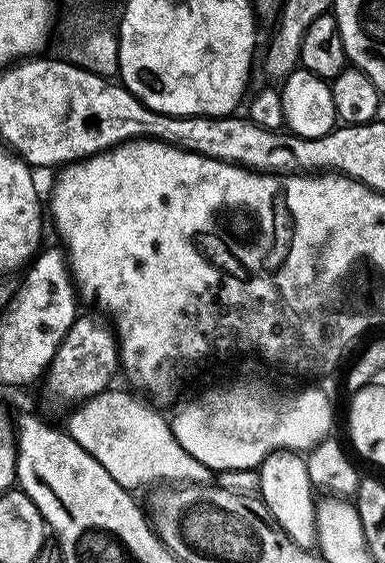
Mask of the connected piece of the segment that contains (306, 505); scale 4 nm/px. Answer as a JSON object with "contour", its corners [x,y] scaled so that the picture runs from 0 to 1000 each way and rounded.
{"contour":[[[714,801],[675,821],[673,885],[717,920],[717,929],[779,972],[821,972],[821,897],[816,867],[805,854],[800,826],[787,806],[766,801]]]}

